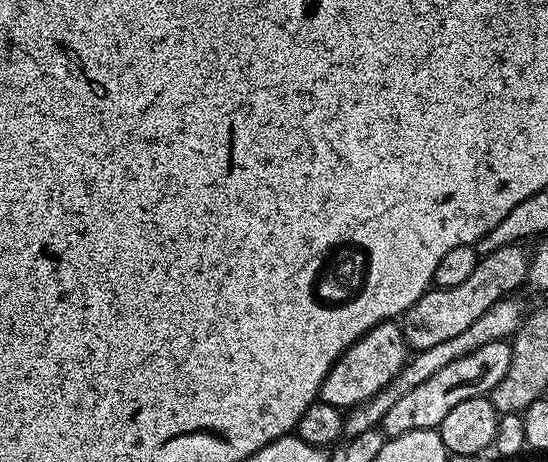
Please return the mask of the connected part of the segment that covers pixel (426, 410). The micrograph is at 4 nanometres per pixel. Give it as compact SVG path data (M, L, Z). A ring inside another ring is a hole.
M496 340L487 342L487 346L479 346L471 354L463 358L455 358L455 362L447 362L443 370L438 370L427 382L415 386L391 410L387 410L385 417L381 419L380 429L386 437L398 436L411 430L423 430L424 428L440 429L443 418L451 411L451 406L459 406L459 402L467 402L467 398L484 396L493 391L499 382L503 382L503 374L507 374L507 366L511 366L512 343Z

